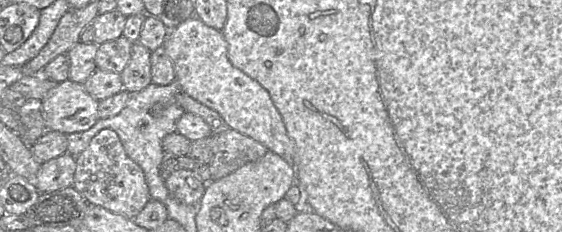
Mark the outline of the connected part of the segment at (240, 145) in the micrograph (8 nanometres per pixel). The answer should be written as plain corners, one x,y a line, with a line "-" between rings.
237,130
213,134
214,156
209,163
212,180
218,180
236,171
246,163
263,157
268,148

